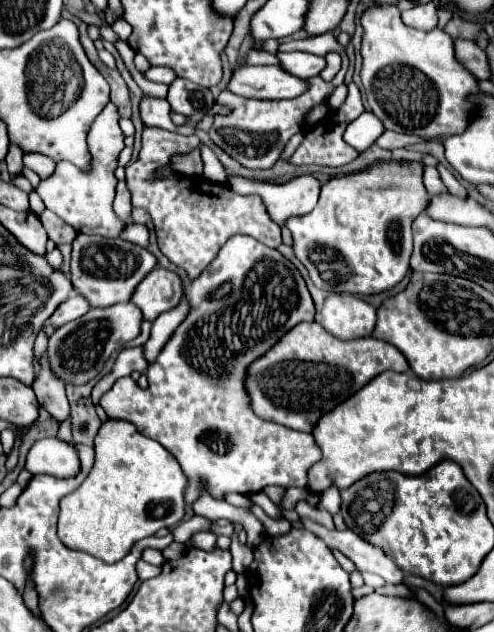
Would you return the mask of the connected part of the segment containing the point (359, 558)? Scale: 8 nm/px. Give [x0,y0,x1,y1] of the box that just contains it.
[301,519,403,583]

